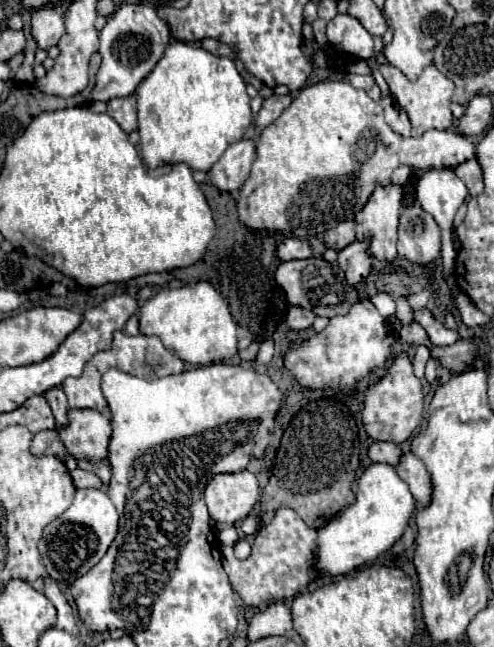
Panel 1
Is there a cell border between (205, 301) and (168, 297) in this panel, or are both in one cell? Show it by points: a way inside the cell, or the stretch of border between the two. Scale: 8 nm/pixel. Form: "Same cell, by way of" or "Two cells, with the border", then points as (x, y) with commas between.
Same cell, by way of (206, 303)

